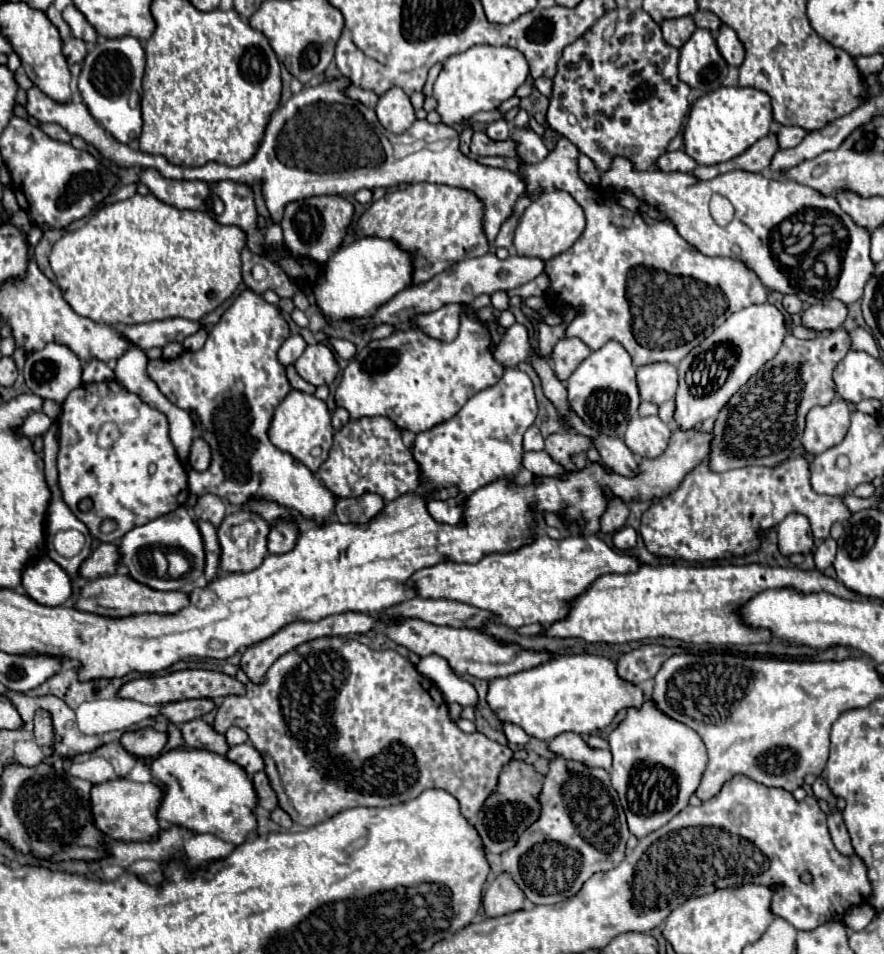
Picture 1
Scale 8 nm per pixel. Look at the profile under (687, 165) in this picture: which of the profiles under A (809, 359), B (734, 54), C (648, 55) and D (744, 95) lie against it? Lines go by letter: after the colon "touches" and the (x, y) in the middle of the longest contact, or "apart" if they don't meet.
A: apart
B: apart
C: touches (658, 158)
D: touches (690, 156)

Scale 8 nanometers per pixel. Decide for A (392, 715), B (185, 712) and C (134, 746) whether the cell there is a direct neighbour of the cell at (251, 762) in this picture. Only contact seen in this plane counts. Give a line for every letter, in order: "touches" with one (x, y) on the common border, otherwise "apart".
A: touches (260, 753)
B: apart
C: apart

